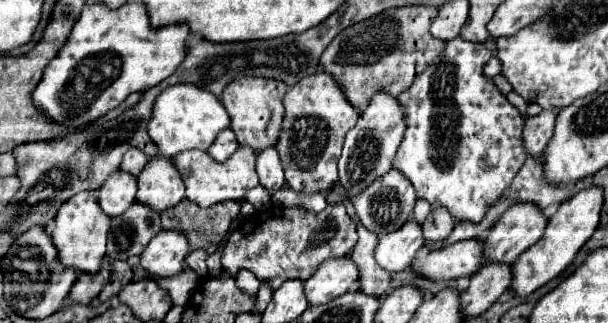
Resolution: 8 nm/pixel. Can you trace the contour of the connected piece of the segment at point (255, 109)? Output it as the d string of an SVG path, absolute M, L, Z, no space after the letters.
M241 77L233 79L221 93L223 107L231 119L229 129L235 133L237 143L241 147L251 147L253 151L263 151L275 145L279 137L279 125L283 121L283 95L287 85L283 81L267 79L267 77Z

